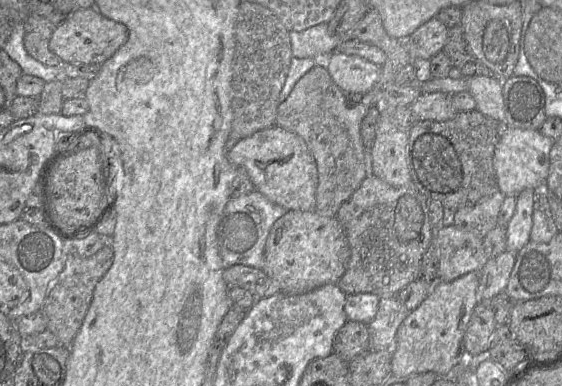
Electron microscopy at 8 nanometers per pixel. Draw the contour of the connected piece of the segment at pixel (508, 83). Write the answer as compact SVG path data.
M515 76L502 81L505 124L511 128L539 130L546 119L544 104L545 96L539 83L528 76Z

